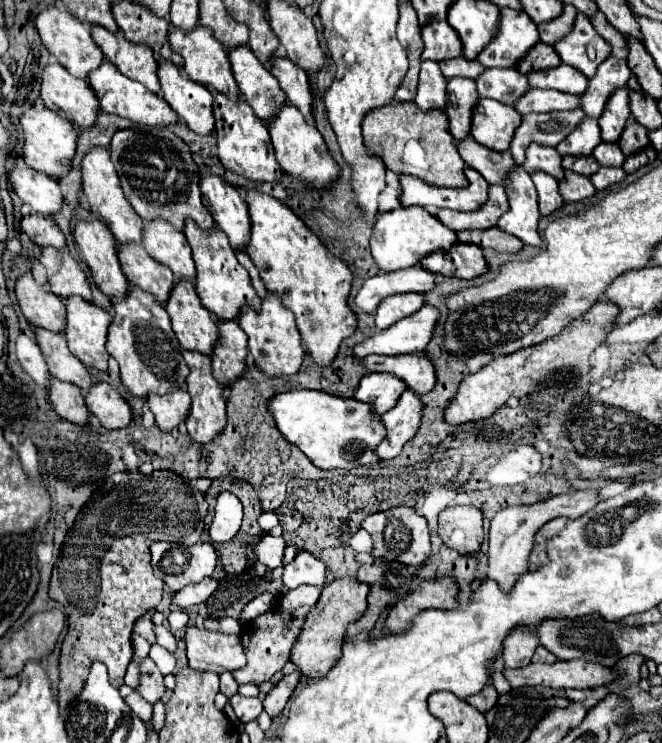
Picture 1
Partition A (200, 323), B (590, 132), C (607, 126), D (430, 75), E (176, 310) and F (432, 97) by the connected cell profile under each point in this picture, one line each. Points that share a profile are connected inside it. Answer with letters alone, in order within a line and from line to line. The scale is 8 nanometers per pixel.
A E
B
C
D F

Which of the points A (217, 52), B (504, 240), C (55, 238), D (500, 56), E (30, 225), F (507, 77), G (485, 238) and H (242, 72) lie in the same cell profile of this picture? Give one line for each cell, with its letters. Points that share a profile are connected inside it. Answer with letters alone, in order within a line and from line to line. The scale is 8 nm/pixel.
A
B G
C E
D
F
H

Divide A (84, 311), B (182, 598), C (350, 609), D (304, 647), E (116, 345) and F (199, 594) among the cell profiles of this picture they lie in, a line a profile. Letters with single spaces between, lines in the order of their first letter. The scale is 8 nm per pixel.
A
B F
C D
E

